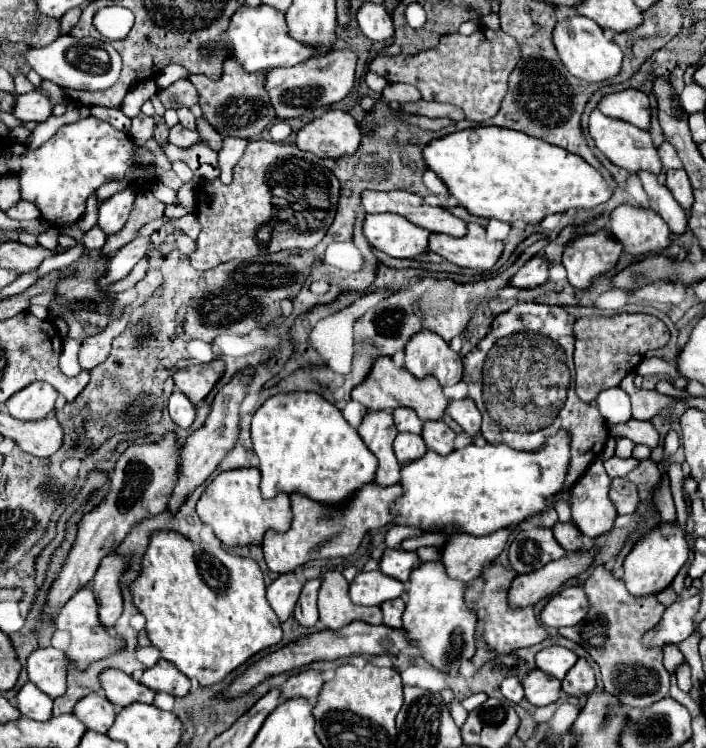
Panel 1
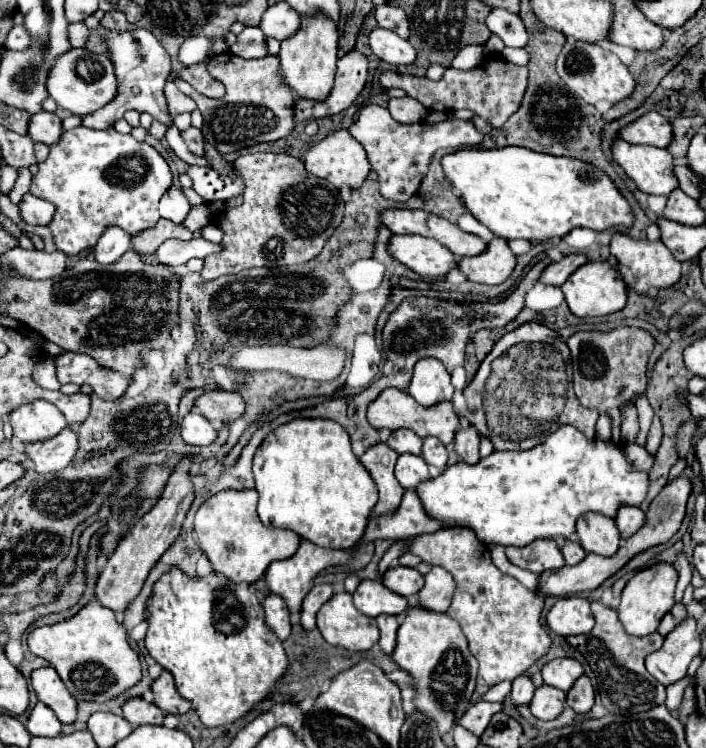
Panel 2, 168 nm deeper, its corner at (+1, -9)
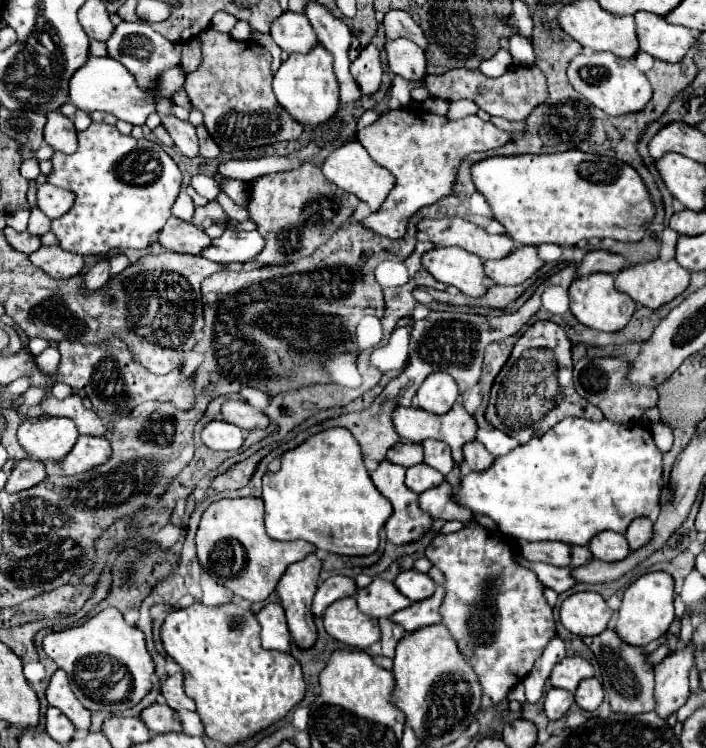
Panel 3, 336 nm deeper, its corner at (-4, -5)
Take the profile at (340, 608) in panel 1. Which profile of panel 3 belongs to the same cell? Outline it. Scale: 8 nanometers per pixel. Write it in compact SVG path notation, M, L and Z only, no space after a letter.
M354 596L334 602L326 608L324 628L338 642L344 642L358 650L366 650L370 644L380 640L378 620L360 614Z

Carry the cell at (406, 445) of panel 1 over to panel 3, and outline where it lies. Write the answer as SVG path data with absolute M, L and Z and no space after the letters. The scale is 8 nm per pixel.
M416 464L416 466L406 470L406 484L416 494L422 494L424 490L436 488L442 480L444 480L444 476L438 470L432 470L426 464Z

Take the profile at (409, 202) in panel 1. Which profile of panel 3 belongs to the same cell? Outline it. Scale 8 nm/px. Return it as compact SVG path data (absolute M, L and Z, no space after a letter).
M462 218L422 220L418 230L426 232L430 242L436 246L460 246L482 260L500 260L516 250L516 244L510 236L488 234L484 228Z

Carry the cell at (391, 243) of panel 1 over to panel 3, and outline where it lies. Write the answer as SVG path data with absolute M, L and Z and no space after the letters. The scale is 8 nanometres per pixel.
M456 246L454 248L434 248L428 254L424 254L422 264L438 282L442 282L446 286L456 286L466 296L478 298L488 292L488 286L484 284L484 278L486 278L484 262L476 254L470 254L462 248L456 248Z

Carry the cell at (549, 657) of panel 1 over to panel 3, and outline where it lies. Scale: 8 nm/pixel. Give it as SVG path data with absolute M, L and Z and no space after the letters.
M566 656L554 666L550 674L550 682L554 688L564 688L568 692L574 692L580 680L592 678L592 676L594 676L594 668L588 660L578 658L578 656Z

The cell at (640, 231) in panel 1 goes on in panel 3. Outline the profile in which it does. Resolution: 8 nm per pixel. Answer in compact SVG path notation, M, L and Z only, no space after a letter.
M652 260L646 266L630 266L616 274L616 290L628 294L634 302L658 310L672 302L690 284L690 272L676 260Z

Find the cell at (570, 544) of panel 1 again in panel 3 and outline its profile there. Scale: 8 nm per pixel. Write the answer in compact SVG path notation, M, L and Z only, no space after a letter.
M572 546L572 568L584 566L592 560L592 552L588 550L588 546Z

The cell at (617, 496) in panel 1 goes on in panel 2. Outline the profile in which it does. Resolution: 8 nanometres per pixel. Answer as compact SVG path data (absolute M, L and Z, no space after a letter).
M619 506L619 514L617 514L615 522L621 532L621 538L629 538L643 526L645 514L637 506Z

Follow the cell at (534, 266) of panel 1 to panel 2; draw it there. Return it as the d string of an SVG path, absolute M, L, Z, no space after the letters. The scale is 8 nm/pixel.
M569 254L559 262L551 262L547 266L547 270L543 270L543 274L539 276L541 284L551 284L551 286L561 286L571 272L575 272L579 266L583 266L587 262L585 256L581 254Z

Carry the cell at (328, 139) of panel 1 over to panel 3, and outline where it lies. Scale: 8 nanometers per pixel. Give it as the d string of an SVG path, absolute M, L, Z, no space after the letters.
M358 140L346 142L346 144L340 146L338 150L334 150L334 152L326 158L326 162L324 162L324 166L322 166L322 172L324 172L324 176L326 176L330 182L334 182L334 184L336 184L338 188L342 188L344 192L350 192L350 194L358 196L360 200L364 200L364 202L370 206L372 212L376 212L376 210L382 206L382 202L384 202L384 198L390 194L392 186L396 186L392 174L390 174L388 170L384 170L382 166L378 166L378 164L370 158L370 154L366 152L366 148L364 148Z

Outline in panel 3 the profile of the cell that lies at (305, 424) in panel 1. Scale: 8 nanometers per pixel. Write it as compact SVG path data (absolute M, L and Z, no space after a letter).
M330 428L310 436L304 444L284 454L280 462L282 462L280 470L268 472L262 480L264 482L262 500L266 504L264 522L268 536L272 540L280 542L306 540L320 550L342 556L368 556L376 552L380 542L380 530L392 516L392 504L372 484L370 474L362 460L360 444L346 428Z

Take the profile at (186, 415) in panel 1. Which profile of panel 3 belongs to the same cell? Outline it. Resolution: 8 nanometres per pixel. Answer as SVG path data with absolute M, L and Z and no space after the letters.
M214 420L202 430L202 442L212 450L226 450L226 452L240 450L244 438L246 438L244 430L224 420Z

